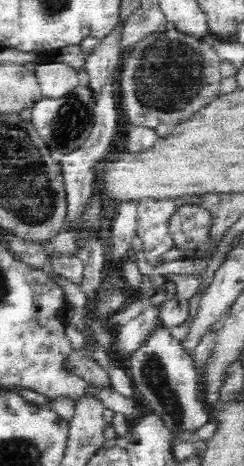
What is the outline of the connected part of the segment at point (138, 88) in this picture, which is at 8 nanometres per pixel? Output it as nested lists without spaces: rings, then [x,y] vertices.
[[[171,22],[164,29],[142,35],[137,43],[128,46],[128,51],[122,55],[117,68],[115,97],[120,119],[132,125],[145,125],[153,130],[161,123],[176,125],[190,119],[196,111],[206,107],[220,95],[220,63],[220,57],[204,39],[180,31]]]

